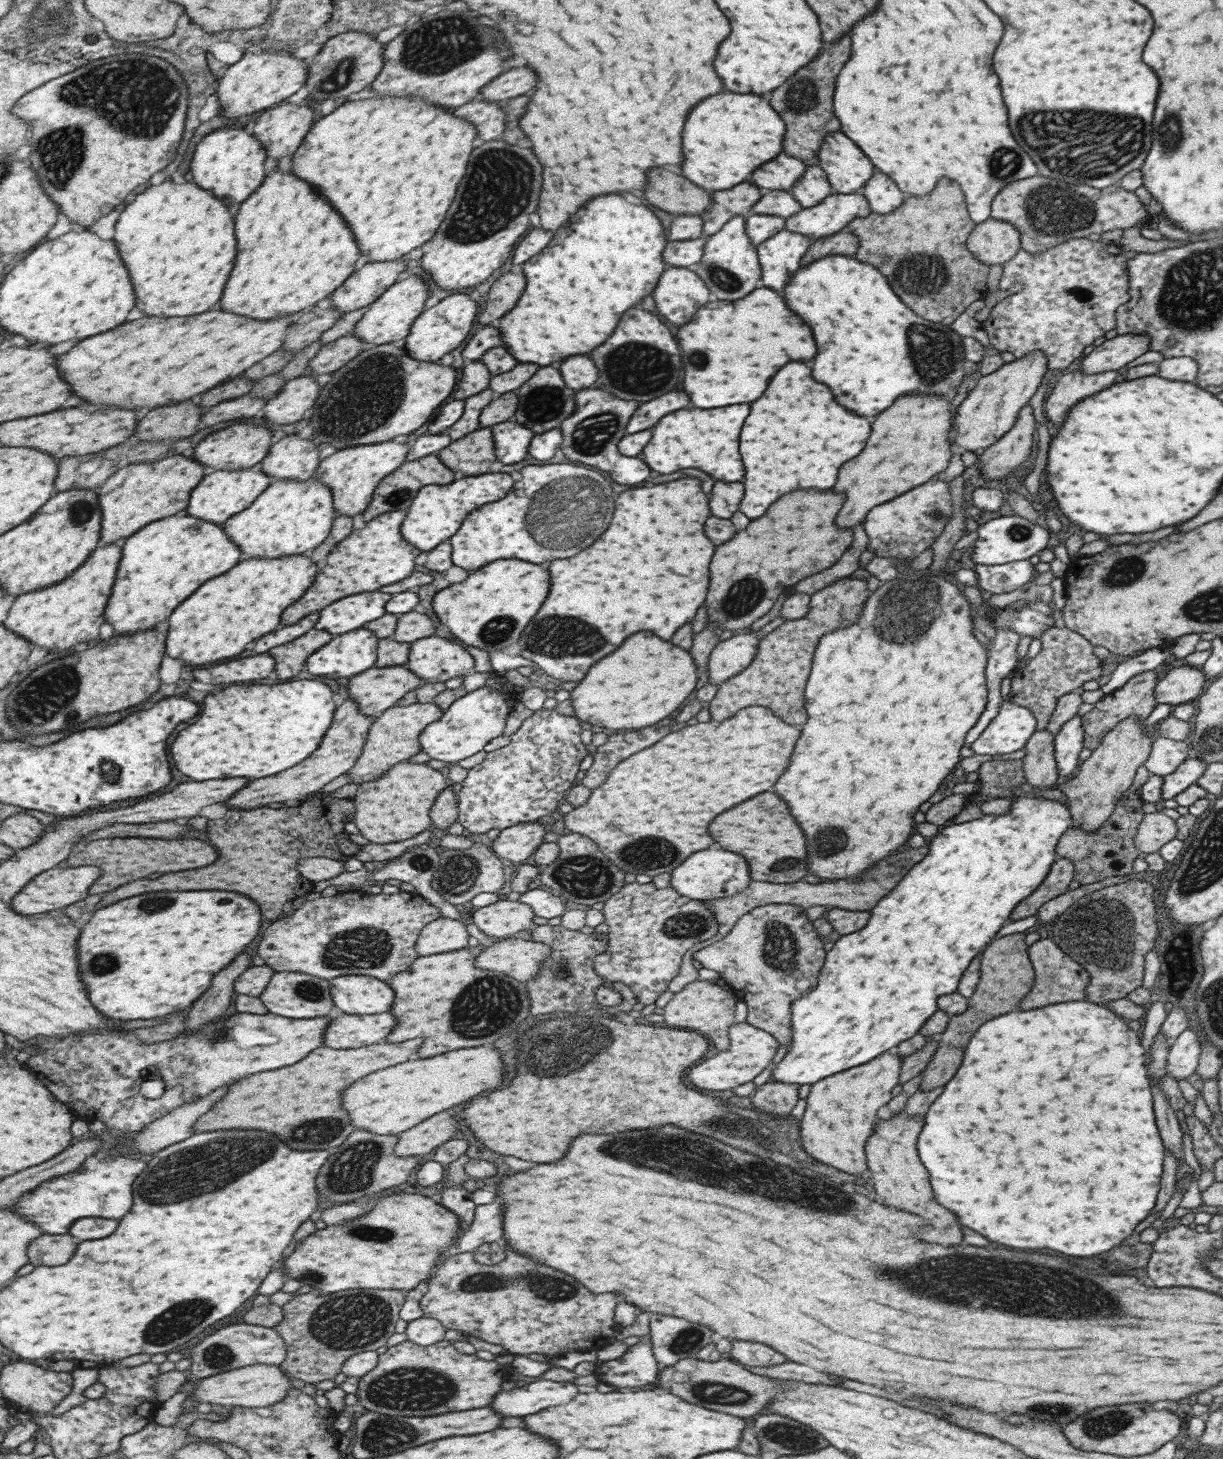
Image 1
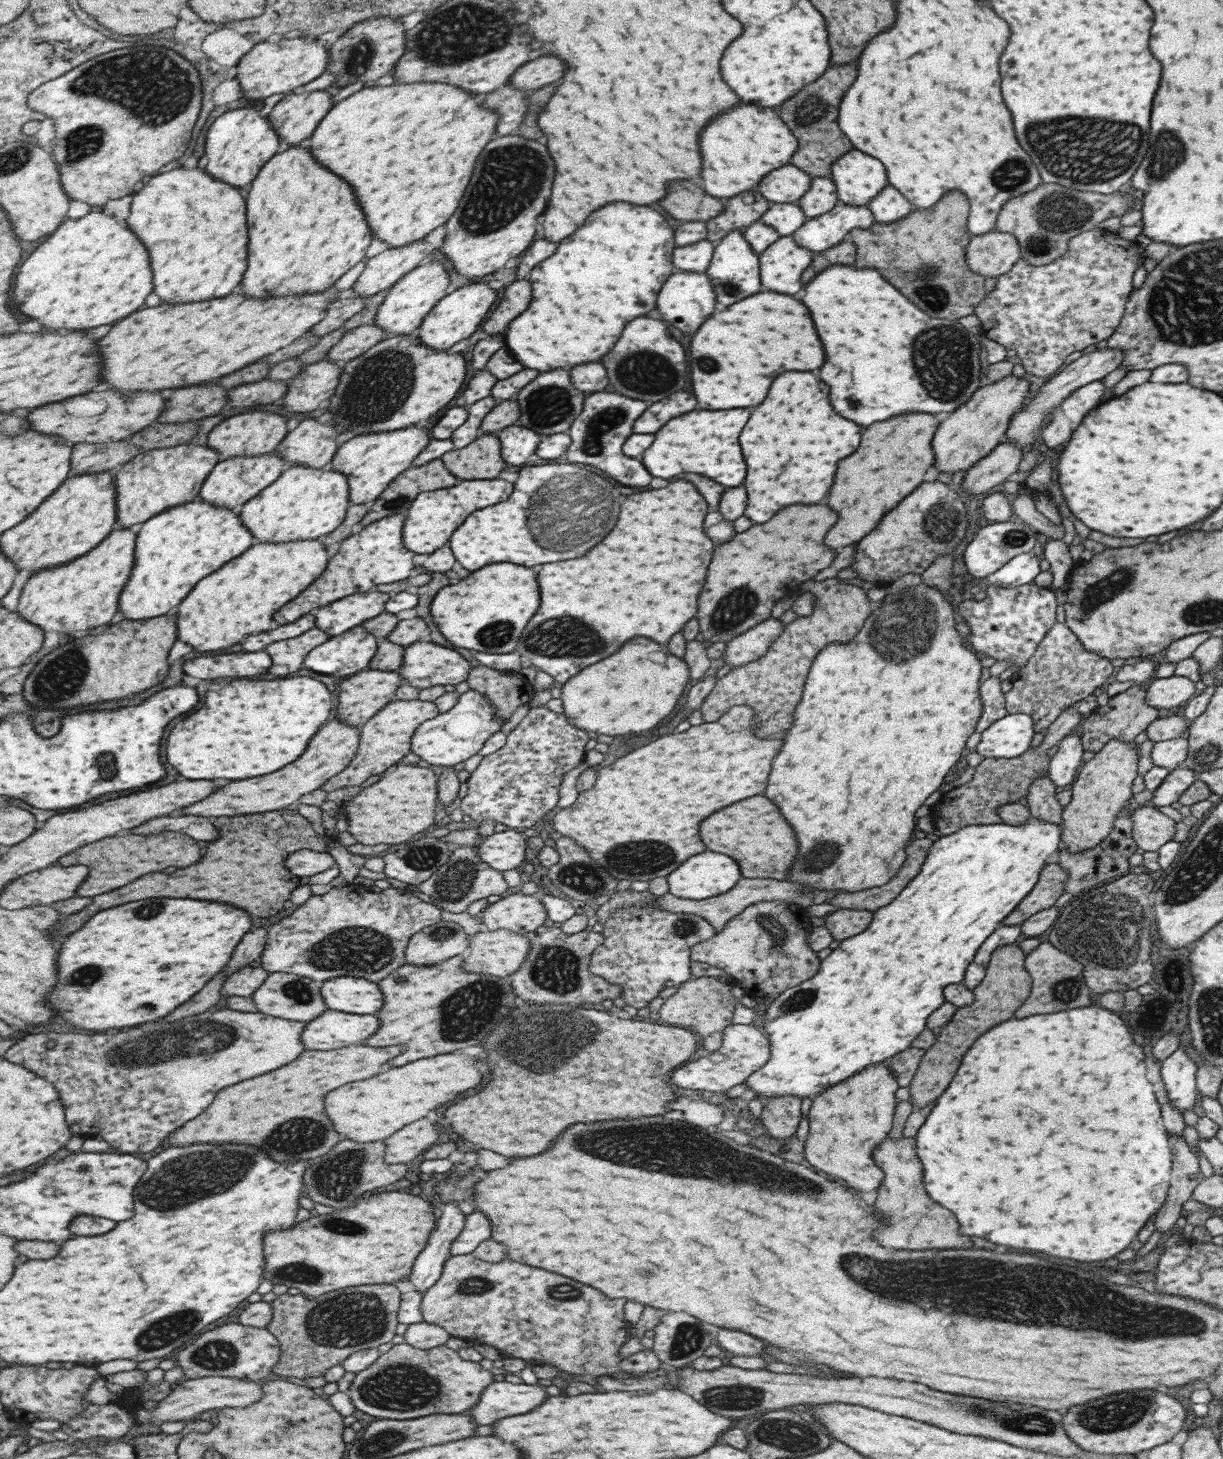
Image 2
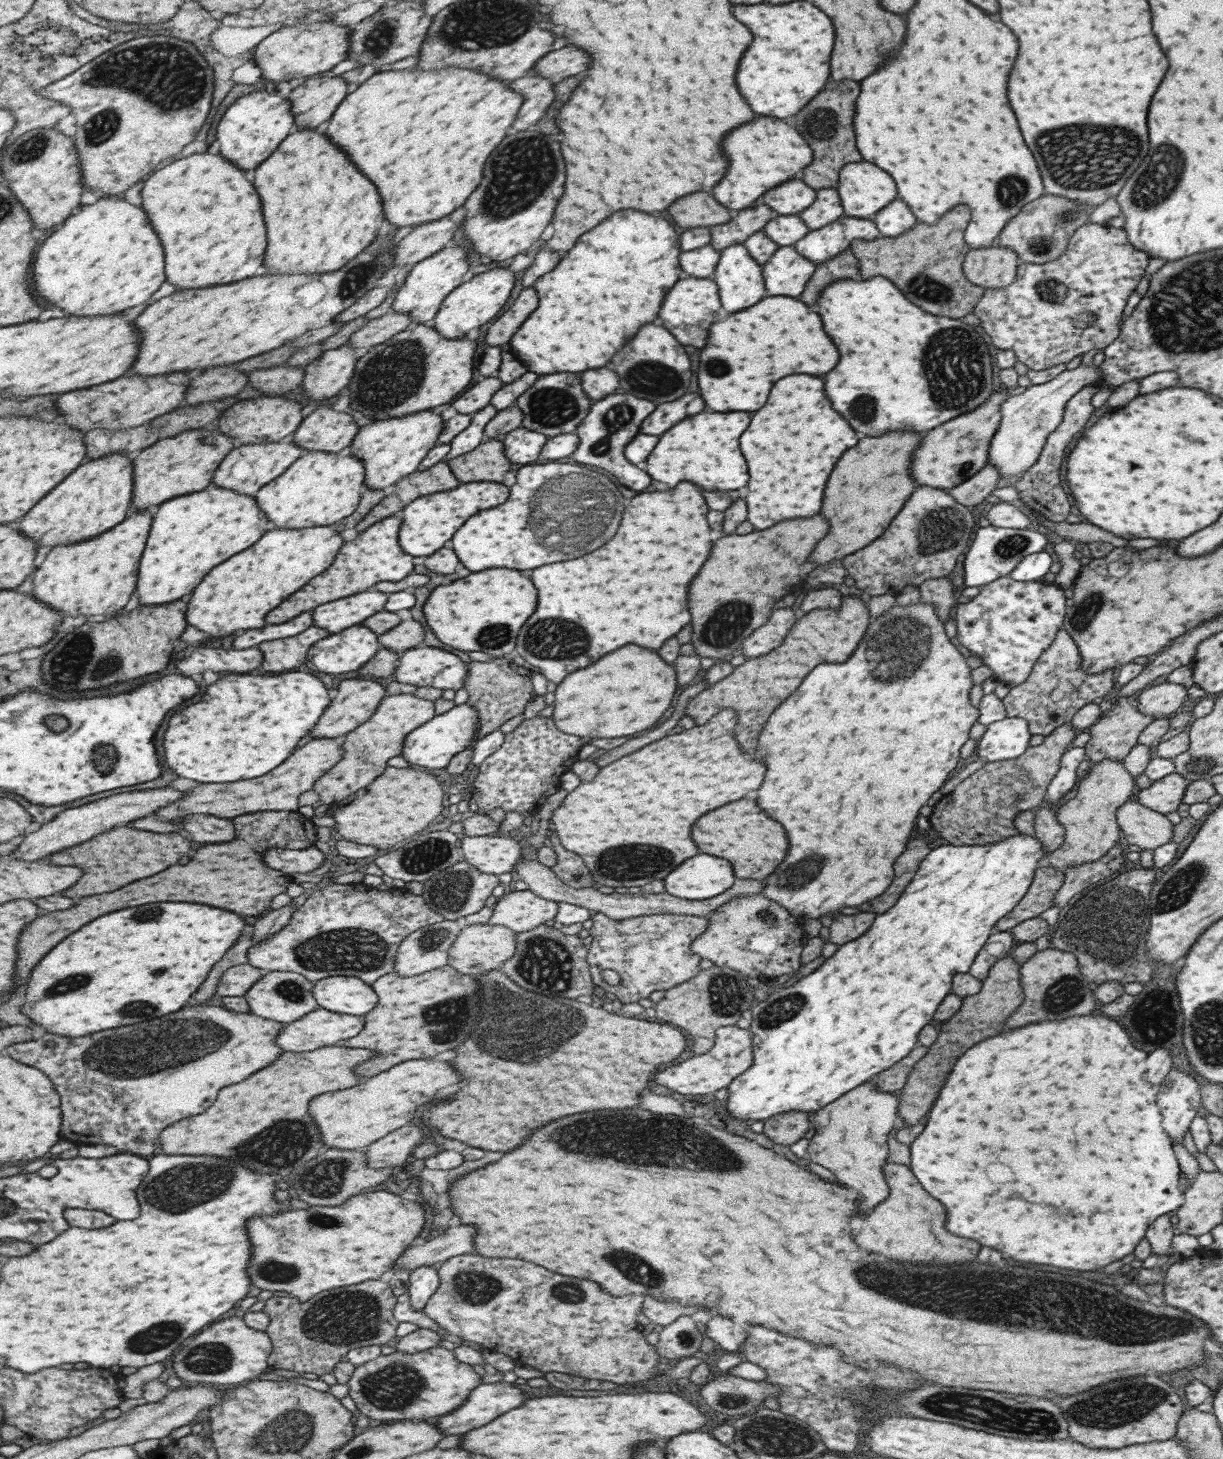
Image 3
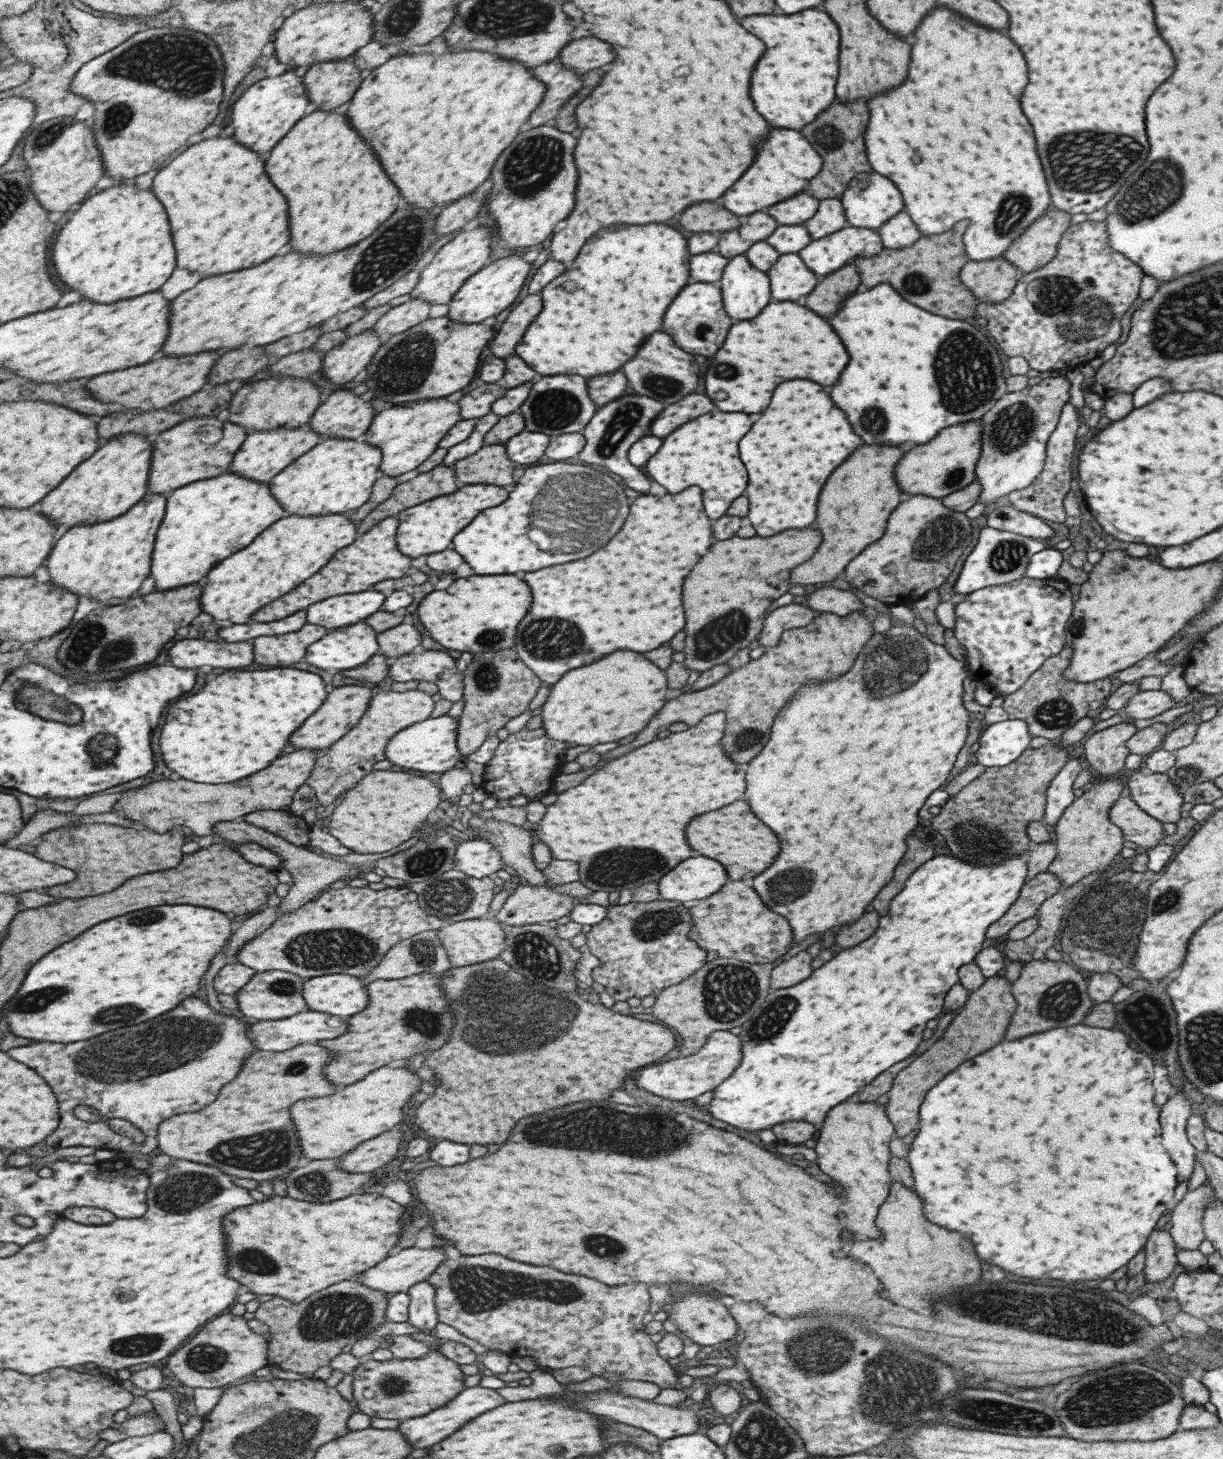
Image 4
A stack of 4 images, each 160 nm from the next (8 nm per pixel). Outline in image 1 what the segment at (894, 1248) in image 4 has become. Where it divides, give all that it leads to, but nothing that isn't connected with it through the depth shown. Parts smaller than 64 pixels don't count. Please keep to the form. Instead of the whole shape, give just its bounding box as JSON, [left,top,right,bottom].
[865,1110,961,1244]

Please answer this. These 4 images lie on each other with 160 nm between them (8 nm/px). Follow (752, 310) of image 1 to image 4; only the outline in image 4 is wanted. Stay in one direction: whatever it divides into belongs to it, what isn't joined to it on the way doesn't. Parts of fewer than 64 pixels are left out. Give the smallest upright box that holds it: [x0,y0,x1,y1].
[703,302,847,414]

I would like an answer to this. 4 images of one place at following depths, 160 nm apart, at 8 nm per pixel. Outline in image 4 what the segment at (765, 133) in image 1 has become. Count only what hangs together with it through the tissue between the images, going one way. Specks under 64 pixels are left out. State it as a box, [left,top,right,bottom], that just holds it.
[721,128,821,216]

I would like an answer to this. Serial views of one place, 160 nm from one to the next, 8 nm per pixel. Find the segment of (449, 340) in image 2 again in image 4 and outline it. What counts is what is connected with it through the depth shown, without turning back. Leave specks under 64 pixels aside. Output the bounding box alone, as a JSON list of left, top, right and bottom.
[446,255,530,324]

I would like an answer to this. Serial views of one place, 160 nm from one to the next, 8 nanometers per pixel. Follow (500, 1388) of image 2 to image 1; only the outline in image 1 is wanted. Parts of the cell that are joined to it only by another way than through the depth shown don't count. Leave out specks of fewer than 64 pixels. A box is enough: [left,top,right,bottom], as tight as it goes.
[491,1379,575,1416]

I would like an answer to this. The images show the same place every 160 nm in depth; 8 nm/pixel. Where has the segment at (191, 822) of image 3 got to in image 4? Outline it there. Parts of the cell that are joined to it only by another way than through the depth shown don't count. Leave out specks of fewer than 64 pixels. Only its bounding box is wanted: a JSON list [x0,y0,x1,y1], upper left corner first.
[219,820,359,915]

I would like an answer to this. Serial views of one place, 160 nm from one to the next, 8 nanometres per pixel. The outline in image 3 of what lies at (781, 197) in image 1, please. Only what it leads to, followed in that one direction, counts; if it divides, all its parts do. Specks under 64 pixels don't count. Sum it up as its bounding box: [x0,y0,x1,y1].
[762,214,809,246]

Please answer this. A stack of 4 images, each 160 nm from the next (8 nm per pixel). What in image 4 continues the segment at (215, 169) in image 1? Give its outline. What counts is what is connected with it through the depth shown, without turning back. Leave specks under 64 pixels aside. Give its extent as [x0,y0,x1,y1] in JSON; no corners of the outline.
[232,68,318,154]

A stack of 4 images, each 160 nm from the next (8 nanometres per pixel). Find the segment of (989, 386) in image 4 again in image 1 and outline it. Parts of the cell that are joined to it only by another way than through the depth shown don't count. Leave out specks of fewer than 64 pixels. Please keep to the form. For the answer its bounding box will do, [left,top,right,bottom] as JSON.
[783,255,967,416]

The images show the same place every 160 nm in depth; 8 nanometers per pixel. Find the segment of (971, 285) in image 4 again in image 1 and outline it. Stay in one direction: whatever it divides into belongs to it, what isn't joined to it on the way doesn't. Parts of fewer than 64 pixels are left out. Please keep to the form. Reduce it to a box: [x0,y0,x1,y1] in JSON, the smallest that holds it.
[966,218,1020,265]

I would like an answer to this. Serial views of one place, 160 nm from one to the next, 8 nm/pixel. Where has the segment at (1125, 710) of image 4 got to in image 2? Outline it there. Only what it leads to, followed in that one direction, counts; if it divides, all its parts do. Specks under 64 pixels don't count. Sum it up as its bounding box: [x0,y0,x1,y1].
[1144,675,1195,711]

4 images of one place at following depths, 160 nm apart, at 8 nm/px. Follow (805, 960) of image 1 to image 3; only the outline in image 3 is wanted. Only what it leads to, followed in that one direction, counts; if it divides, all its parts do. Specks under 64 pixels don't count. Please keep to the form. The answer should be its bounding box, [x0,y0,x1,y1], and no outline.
[690,894,806,980]

